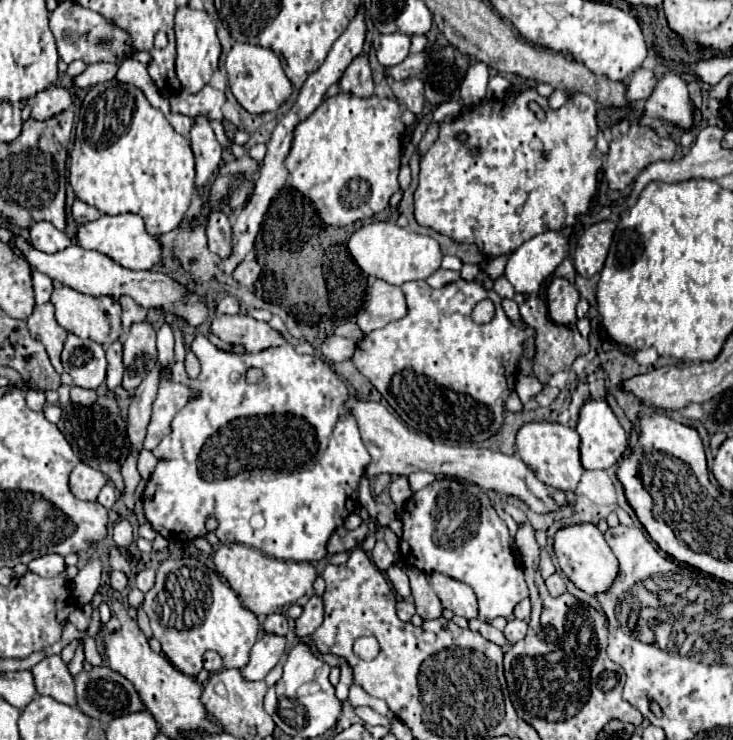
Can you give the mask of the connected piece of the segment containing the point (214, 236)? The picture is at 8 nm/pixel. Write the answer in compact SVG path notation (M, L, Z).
M211 212L207 220L207 238L209 238L209 250L217 256L231 256L231 220L227 212Z

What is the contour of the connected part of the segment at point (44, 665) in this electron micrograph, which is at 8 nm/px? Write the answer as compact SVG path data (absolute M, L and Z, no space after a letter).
M59 654L43 658L31 670L35 688L39 694L47 694L57 702L77 706L75 704L75 678L69 674L67 664L61 660Z

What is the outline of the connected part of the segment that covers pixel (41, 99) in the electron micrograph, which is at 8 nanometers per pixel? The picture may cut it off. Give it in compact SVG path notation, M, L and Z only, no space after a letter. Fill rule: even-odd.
M51 86L43 92L39 92L33 98L33 108L31 108L31 116L35 120L49 120L55 114L67 110L71 106L71 96L63 86Z

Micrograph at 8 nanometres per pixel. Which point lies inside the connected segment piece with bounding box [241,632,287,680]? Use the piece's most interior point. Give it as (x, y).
(268, 649)

